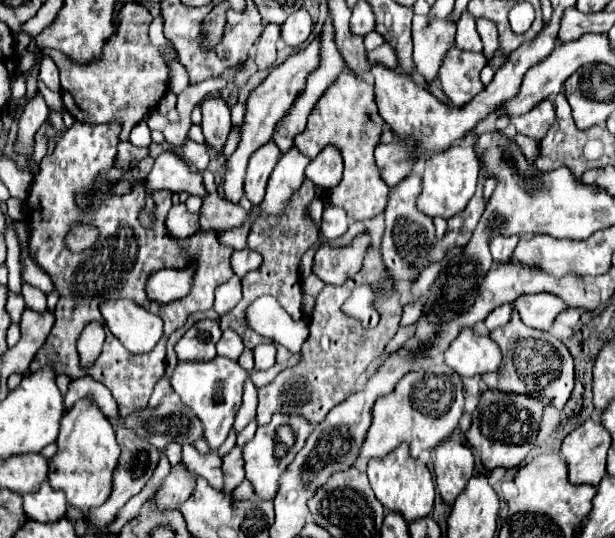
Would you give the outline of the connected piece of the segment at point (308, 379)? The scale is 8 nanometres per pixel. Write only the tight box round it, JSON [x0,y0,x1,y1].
[257,244,403,424]

